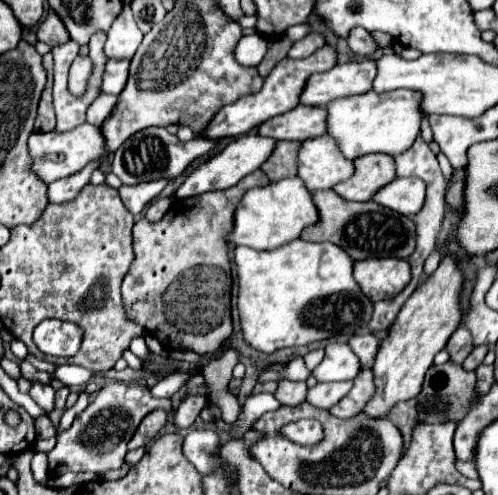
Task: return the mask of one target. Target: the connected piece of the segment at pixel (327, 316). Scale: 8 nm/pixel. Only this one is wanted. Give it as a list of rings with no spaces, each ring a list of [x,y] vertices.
[[[292,240],[274,250],[252,250],[248,246],[234,248],[234,264],[238,270],[238,314],[244,342],[260,352],[272,354],[290,346],[306,346],[338,334],[358,334],[372,316],[372,302],[360,292],[352,276],[354,260],[336,244]]]

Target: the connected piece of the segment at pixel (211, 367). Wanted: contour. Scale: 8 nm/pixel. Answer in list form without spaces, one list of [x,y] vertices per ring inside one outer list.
[[[230,348],[224,352],[220,360],[214,360],[202,368],[202,376],[208,386],[208,398],[212,404],[216,404],[222,412],[222,420],[226,424],[232,424],[240,414],[238,398],[230,392],[230,380],[232,380],[232,368],[238,362],[238,350]]]

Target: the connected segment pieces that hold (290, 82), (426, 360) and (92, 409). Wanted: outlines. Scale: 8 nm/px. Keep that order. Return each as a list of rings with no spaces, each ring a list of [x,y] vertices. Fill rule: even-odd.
[[[322,46],[312,56],[302,58],[302,60],[292,60],[292,58],[280,60],[274,66],[274,70],[264,78],[260,92],[242,96],[240,100],[236,100],[236,104],[226,104],[224,108],[220,108],[220,112],[216,112],[216,116],[212,118],[212,124],[208,124],[208,132],[204,132],[202,138],[212,138],[212,140],[234,138],[234,136],[246,134],[250,128],[260,126],[262,122],[266,122],[272,116],[280,116],[280,114],[288,112],[290,108],[294,108],[300,102],[300,92],[304,90],[308,76],[314,72],[326,72],[334,64],[336,64],[336,50],[332,46]]]
[[[444,256],[438,270],[406,300],[396,320],[392,322],[386,340],[378,346],[378,354],[372,366],[376,392],[372,396],[372,402],[368,402],[362,410],[364,414],[368,414],[368,418],[384,418],[398,402],[410,400],[412,396],[420,394],[424,376],[432,366],[434,356],[446,346],[452,332],[460,326],[460,288],[460,268],[452,256]]]
[[[108,382],[104,384],[96,398],[88,404],[88,408],[74,420],[72,428],[56,436],[56,446],[48,452],[48,478],[64,474],[64,472],[92,472],[104,474],[108,470],[116,470],[124,464],[124,456],[128,452],[126,444],[134,436],[138,424],[152,410],[162,408],[166,412],[172,410],[170,399],[156,399],[143,385],[124,382]]]

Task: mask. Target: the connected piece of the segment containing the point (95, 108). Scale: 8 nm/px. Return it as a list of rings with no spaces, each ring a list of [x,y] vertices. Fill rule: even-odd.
[[[110,94],[98,96],[88,108],[88,124],[102,126],[102,122],[110,116],[114,104],[116,104],[116,96],[110,96]]]

